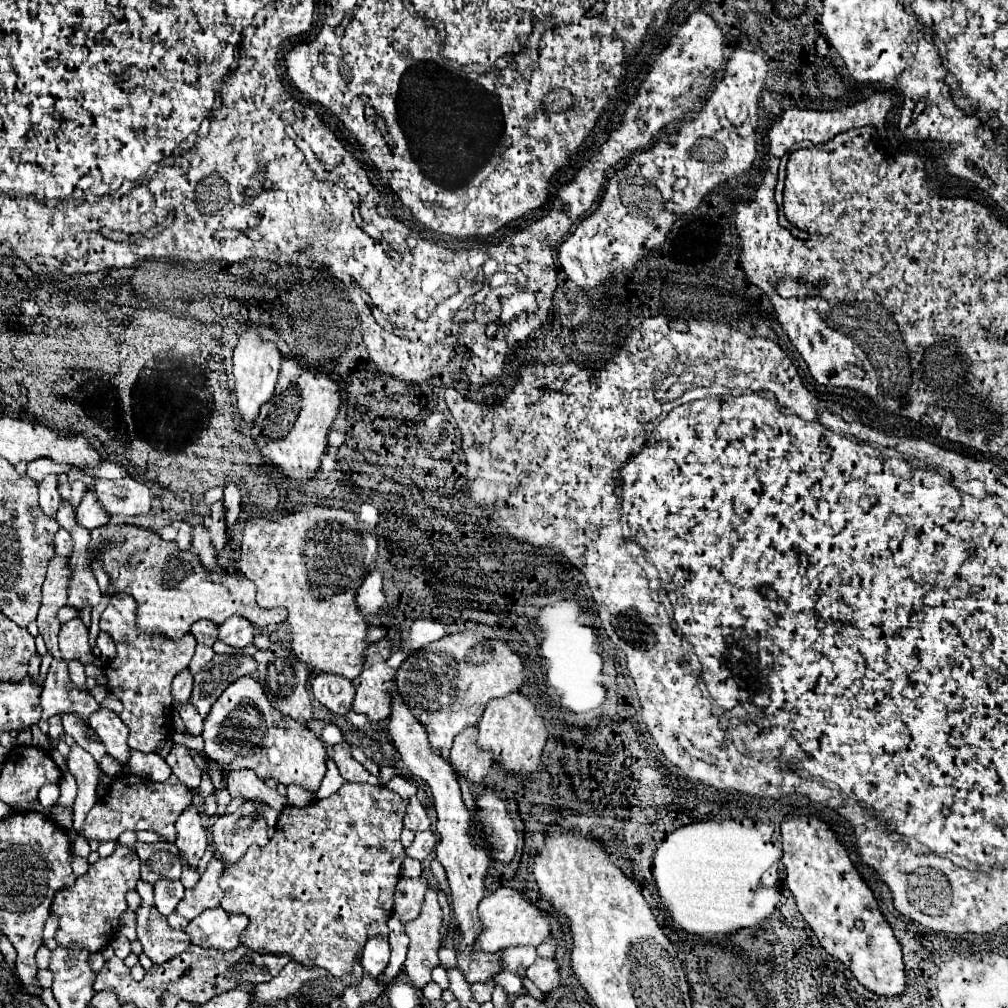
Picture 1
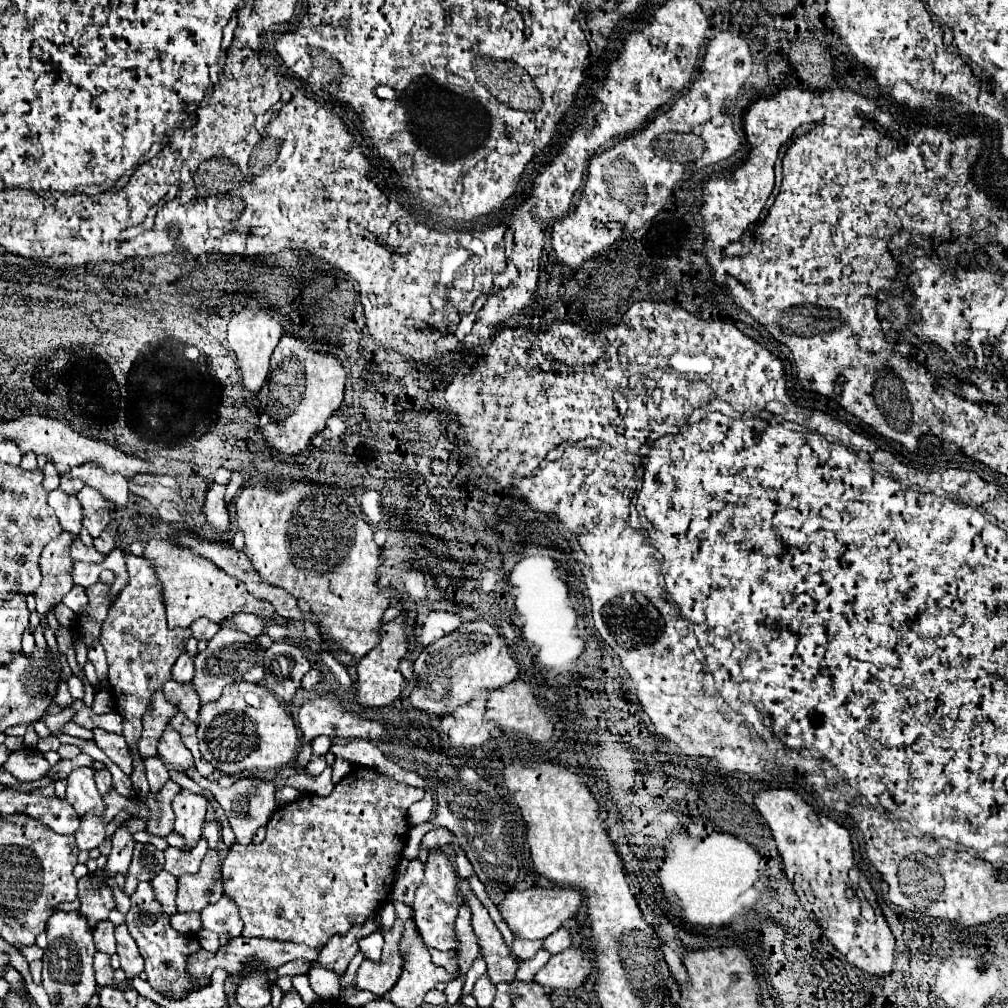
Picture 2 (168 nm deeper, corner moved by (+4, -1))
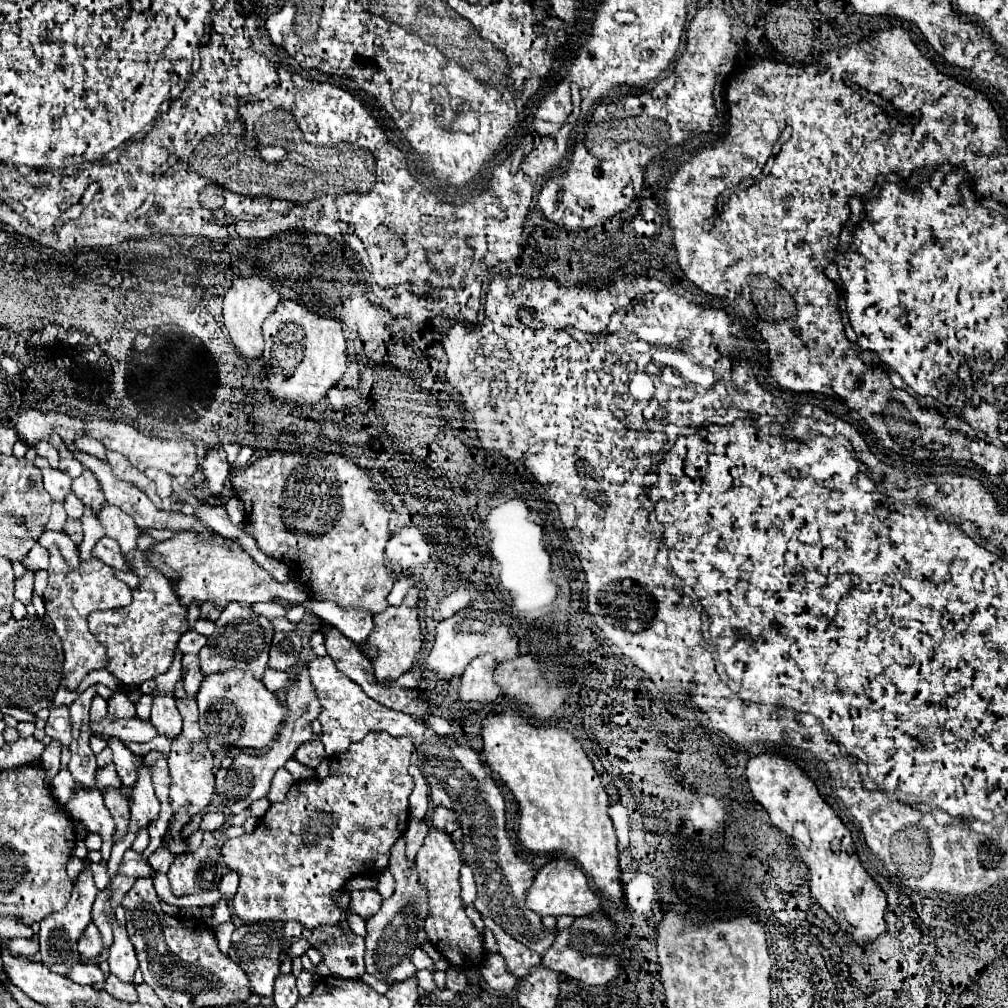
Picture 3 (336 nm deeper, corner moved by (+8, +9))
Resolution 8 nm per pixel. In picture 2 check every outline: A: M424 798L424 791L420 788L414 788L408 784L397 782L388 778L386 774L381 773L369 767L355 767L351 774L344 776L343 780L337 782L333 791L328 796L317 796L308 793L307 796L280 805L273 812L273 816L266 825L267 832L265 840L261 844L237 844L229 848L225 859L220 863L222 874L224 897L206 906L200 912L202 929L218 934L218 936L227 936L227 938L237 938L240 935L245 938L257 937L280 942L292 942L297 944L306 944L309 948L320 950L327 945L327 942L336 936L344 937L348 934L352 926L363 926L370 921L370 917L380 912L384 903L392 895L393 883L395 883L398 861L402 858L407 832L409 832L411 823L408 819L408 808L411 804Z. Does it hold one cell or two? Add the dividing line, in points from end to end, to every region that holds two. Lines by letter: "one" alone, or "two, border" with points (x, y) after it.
A: two, border (224, 897), (231, 900), (238, 909), (243, 924), (242, 934)

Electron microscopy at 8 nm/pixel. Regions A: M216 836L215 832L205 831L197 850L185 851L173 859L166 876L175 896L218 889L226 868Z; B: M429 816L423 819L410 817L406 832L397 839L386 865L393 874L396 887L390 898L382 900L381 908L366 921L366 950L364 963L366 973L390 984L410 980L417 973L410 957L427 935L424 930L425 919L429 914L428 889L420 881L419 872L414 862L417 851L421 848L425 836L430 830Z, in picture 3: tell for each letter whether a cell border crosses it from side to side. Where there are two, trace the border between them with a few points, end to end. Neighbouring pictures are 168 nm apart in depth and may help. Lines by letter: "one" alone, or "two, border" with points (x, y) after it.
A: one
B: two, border (401, 837), (405, 842), (406, 856), (413, 861)

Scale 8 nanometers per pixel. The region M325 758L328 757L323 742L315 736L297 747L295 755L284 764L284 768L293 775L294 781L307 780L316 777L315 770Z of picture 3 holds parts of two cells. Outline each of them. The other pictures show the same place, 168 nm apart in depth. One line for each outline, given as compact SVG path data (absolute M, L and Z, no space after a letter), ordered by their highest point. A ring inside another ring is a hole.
M315 736L314 739L299 745L292 758L295 758L299 764L303 764L303 766L307 766L311 770L316 770L321 761L328 757L322 740L319 736Z
M290 758L290 760L284 764L284 768L286 768L287 771L293 775L294 781L307 780L316 777L315 770L311 770L311 768L307 768L307 766L299 764L295 758Z

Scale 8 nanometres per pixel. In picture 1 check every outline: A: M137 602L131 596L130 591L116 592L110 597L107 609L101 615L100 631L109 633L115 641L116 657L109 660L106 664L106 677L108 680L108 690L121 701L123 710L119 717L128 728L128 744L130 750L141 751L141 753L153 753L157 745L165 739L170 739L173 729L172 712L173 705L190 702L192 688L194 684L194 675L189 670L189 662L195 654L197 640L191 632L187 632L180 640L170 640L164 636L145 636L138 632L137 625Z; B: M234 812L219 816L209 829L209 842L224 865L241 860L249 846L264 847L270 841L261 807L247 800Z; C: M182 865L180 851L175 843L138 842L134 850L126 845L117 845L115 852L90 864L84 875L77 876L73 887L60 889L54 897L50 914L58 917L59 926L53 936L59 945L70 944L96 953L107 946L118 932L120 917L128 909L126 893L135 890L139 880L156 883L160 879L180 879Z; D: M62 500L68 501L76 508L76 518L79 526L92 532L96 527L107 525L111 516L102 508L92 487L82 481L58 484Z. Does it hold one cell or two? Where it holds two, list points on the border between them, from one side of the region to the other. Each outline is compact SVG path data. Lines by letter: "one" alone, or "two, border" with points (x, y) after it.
A: two, border (187, 668), (181, 670), (172, 679), (171, 696), (173, 704)
B: one
C: two, border (135, 849), (139, 860), (140, 879)
D: two, border (87, 485), (82, 496), (76, 507)

